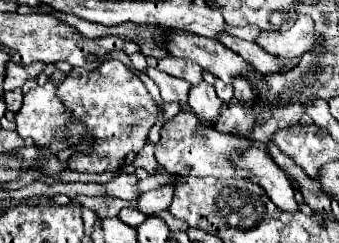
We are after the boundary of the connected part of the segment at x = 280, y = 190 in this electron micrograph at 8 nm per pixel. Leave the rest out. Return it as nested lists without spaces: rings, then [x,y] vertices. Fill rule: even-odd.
[[[252,148],[242,156],[234,154],[234,162],[240,168],[248,168],[258,178],[258,184],[264,188],[264,192],[280,210],[286,210],[286,212],[298,210],[298,204],[294,200],[294,190],[284,170],[272,158],[268,158],[266,152]]]

